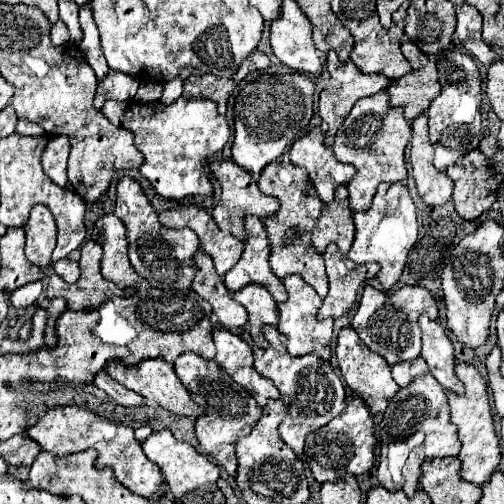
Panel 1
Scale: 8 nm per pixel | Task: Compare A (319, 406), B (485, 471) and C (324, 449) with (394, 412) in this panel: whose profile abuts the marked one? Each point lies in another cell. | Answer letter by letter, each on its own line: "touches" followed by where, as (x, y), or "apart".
A: apart
B: touches (453, 423)
C: touches (376, 432)

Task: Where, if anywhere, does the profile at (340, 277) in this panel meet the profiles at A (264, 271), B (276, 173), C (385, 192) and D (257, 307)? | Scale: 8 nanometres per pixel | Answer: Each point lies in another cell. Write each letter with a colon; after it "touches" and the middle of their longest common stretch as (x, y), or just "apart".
A: apart
B: touches (326, 275)
C: touches (365, 262)
D: apart

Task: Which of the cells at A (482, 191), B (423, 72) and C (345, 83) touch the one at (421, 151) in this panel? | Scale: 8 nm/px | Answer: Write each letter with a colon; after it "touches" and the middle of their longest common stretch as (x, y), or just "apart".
A: touches (453, 184)
B: touches (418, 115)
C: apart

